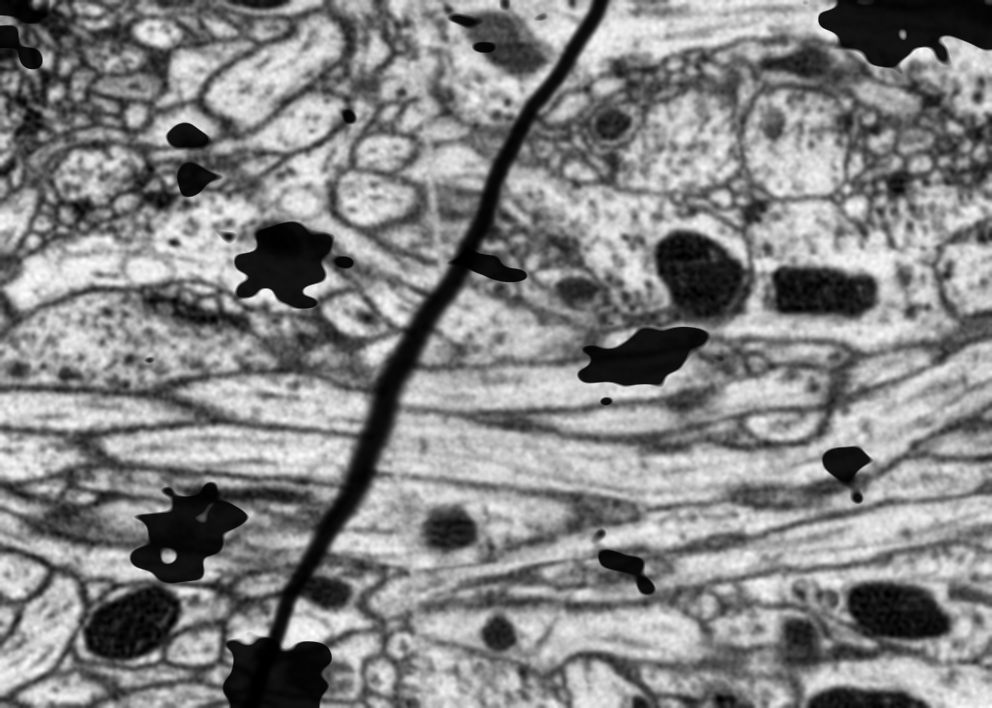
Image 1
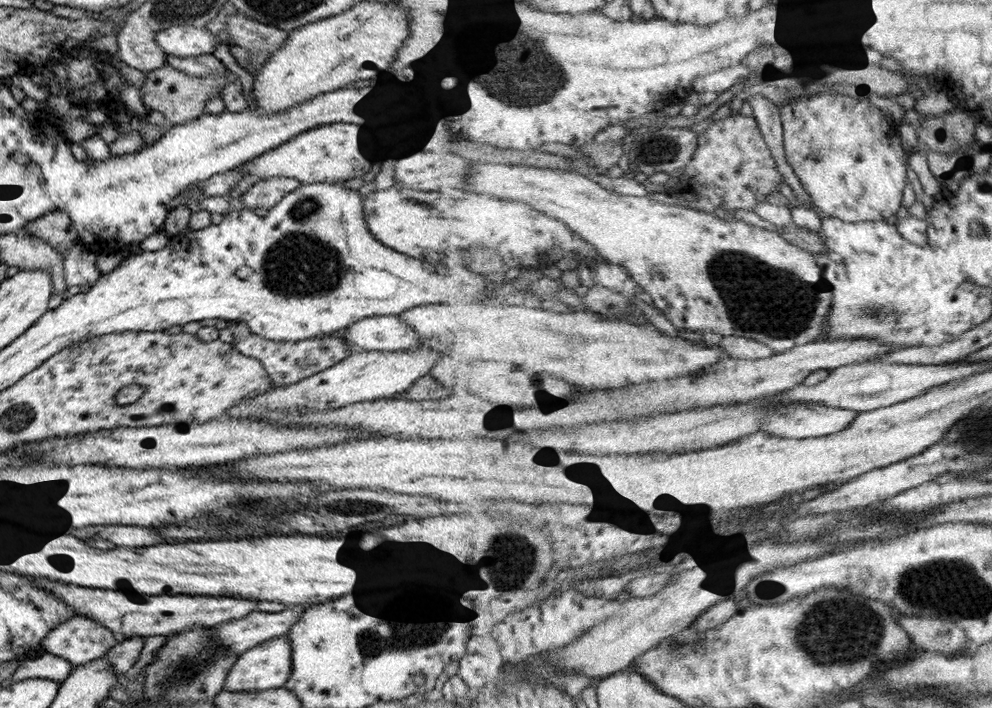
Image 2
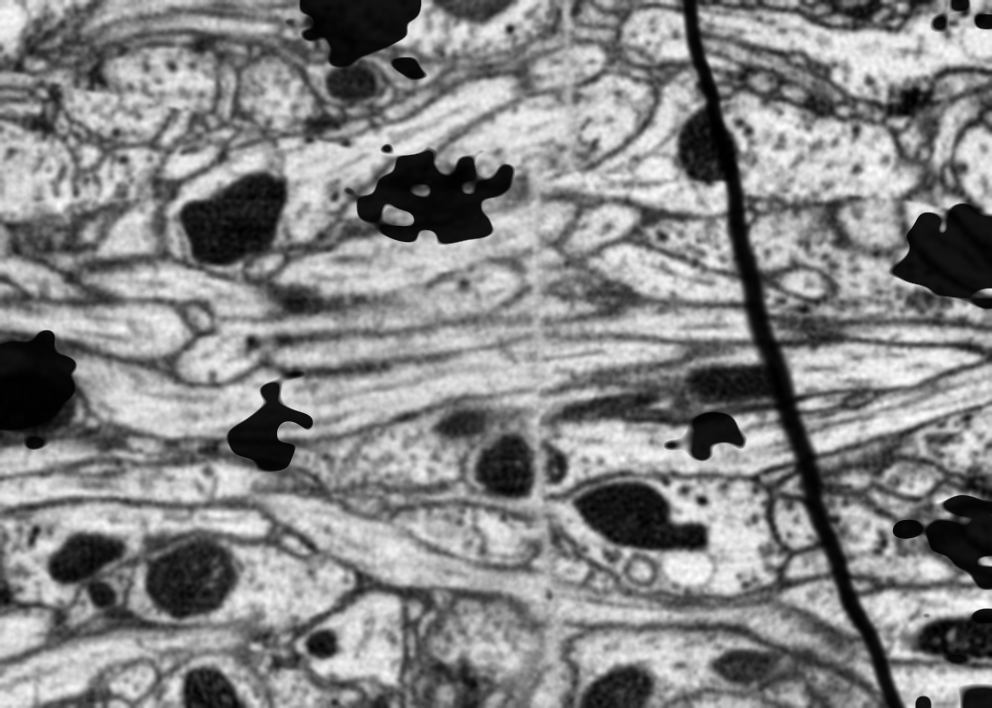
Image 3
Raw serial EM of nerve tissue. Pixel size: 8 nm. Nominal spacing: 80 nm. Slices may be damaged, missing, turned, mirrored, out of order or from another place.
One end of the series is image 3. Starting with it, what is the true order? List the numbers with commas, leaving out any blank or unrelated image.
3, 2, 1

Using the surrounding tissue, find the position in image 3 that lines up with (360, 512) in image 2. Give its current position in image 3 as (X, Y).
(655, 401)

